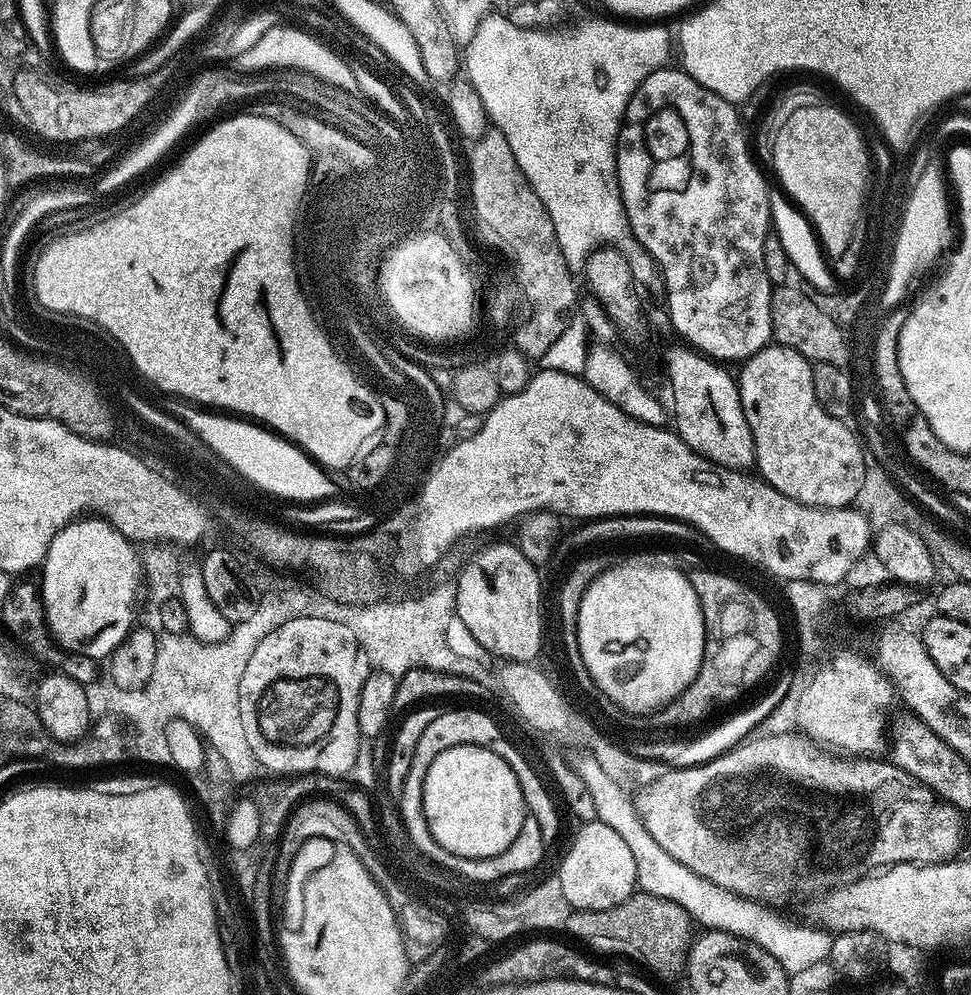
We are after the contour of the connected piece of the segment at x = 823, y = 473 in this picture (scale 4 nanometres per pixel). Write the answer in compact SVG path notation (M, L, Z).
M772 342L743 361L741 368L742 410L750 422L756 447L755 471L761 472L763 483L815 508L849 507L861 489L866 452L845 421L824 412L814 394L810 361L798 350Z

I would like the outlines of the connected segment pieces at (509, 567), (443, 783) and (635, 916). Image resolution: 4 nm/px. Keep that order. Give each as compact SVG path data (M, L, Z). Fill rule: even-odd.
M515 543L492 544L484 548L464 569L460 577L454 580L456 589L456 616L462 618L466 630L474 634L474 638L487 652L501 661L511 662L517 660L525 663L526 658L532 657L535 644L540 644L540 625L543 620L541 612L542 581L537 565L531 564L522 554L522 550Z
M471 744L442 750L434 762L430 762L430 770L424 779L424 813L430 834L446 850L467 859L486 859L506 850L514 842L525 820L526 809L514 770L490 749Z
M637 890L626 902L610 906L610 910L588 910L587 915L570 914L571 925L567 935L577 936L581 945L589 944L600 952L613 954L628 952L644 959L660 971L675 972L684 961L688 938L694 933L694 921L678 902L658 898L654 894Z

